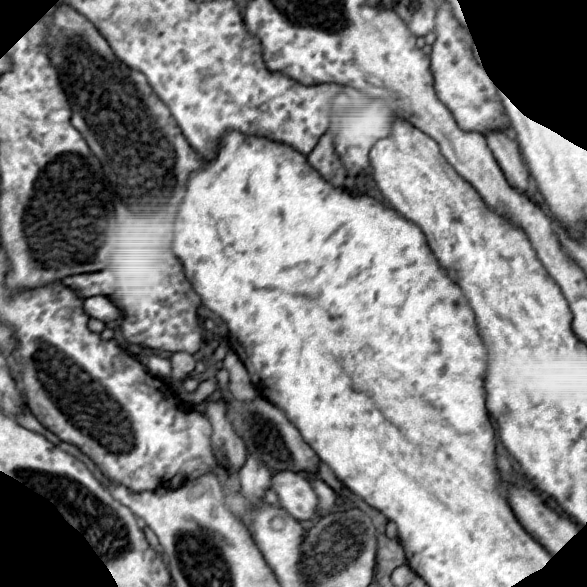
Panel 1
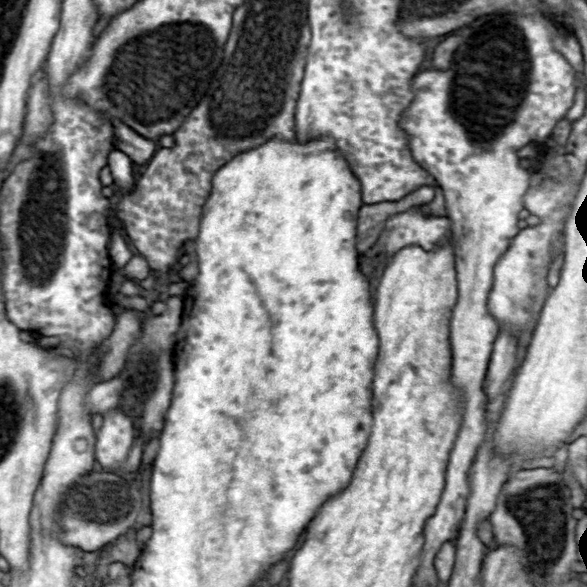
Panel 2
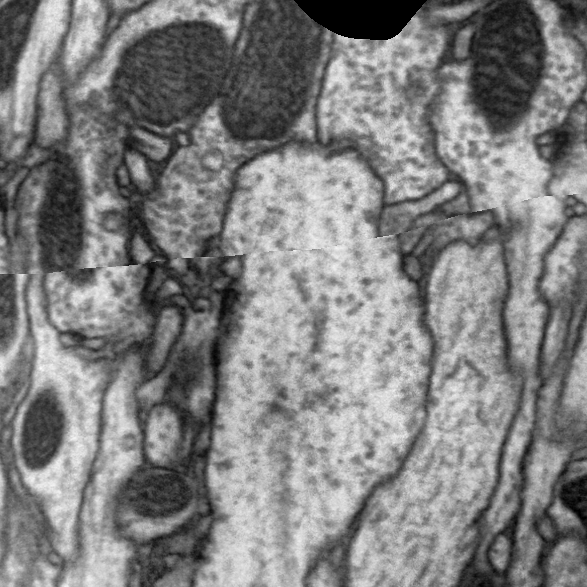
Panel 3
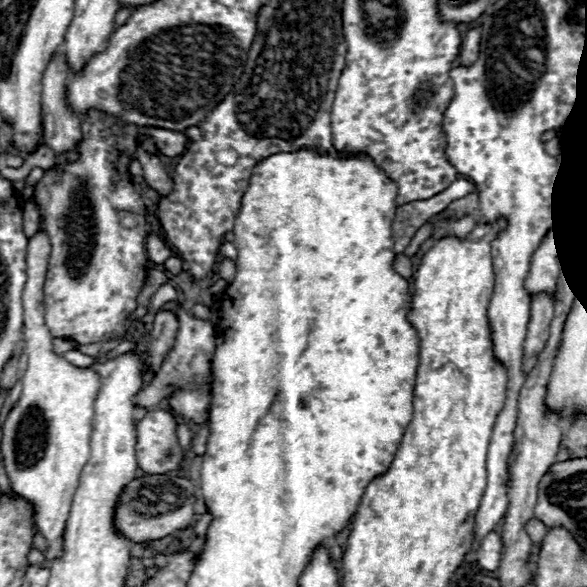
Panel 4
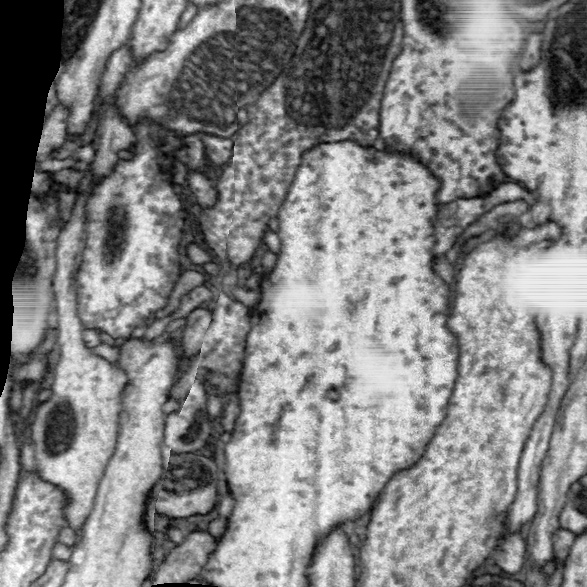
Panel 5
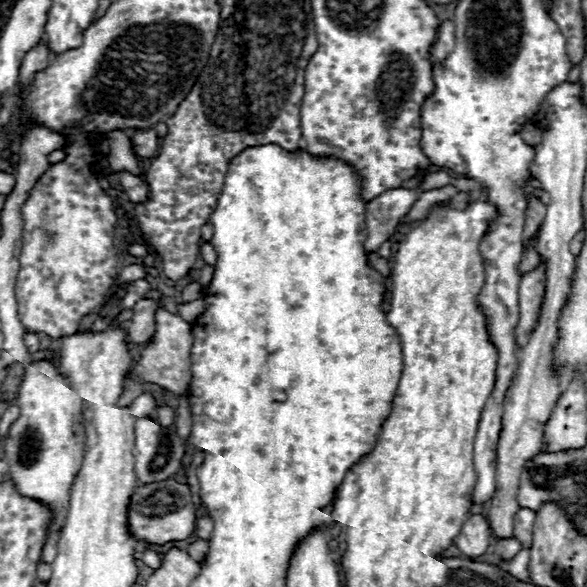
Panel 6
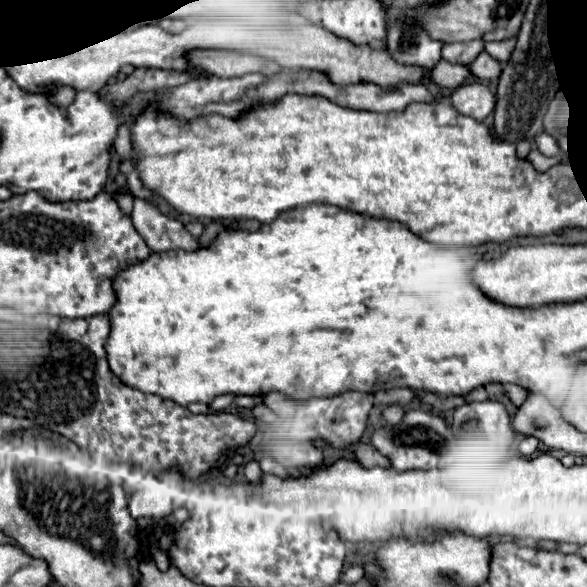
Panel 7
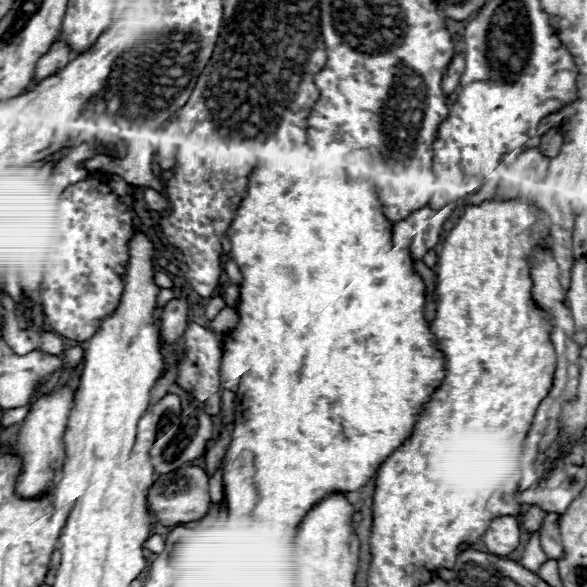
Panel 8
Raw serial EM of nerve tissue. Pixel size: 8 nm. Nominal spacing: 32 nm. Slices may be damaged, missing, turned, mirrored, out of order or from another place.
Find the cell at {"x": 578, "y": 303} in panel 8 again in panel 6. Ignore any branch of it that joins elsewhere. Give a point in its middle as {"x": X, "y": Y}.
{"x": 531, "y": 291}

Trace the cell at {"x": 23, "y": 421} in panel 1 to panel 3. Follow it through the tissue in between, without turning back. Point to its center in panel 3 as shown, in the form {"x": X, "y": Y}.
{"x": 8, "y": 193}

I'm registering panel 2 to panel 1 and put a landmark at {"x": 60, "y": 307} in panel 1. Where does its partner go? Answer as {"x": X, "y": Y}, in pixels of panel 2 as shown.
{"x": 93, "y": 137}

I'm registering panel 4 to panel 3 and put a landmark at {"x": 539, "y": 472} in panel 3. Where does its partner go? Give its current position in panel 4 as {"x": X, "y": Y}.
{"x": 524, "y": 472}

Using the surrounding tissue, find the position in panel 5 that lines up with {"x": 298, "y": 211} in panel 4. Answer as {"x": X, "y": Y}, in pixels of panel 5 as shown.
{"x": 339, "y": 203}

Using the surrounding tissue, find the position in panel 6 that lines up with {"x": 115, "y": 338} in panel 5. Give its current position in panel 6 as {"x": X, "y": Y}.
{"x": 58, "y": 339}

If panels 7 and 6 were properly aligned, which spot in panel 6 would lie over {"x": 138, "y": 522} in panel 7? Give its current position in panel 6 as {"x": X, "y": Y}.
{"x": 103, "y": 139}

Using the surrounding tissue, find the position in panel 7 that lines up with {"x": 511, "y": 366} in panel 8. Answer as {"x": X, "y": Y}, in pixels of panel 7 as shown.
{"x": 306, "y": 140}

